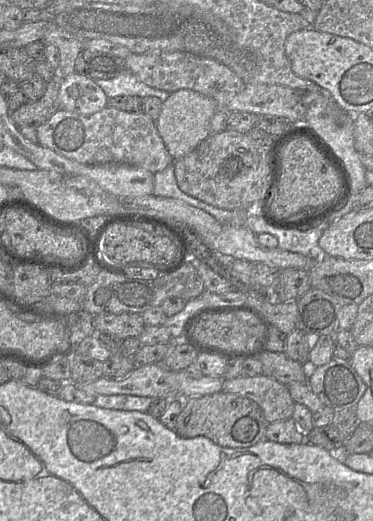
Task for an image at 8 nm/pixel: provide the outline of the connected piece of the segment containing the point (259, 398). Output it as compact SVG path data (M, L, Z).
M266 375L225 379L222 392L234 393L254 401L262 409L268 424L289 419L294 412L295 402L288 386Z

